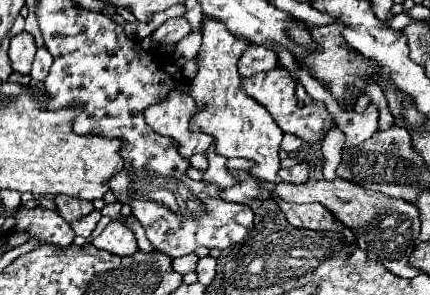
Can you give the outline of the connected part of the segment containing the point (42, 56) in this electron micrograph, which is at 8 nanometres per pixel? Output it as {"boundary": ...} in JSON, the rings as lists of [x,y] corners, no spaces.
{"boundary":[[[45,47],[37,49],[37,55],[35,55],[35,61],[33,61],[33,69],[31,69],[31,79],[33,79],[35,83],[43,81],[43,79],[47,77],[47,73],[49,73],[51,63],[53,63],[51,53],[49,53]]]}

